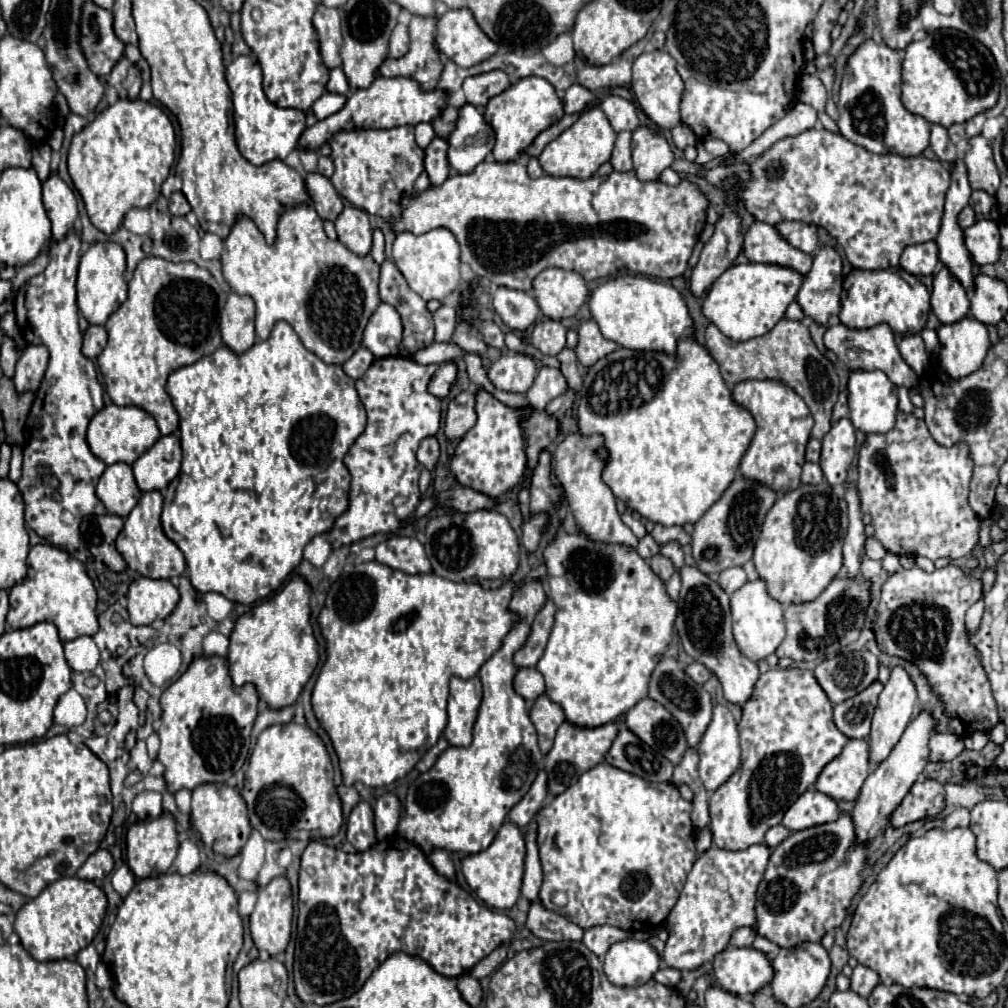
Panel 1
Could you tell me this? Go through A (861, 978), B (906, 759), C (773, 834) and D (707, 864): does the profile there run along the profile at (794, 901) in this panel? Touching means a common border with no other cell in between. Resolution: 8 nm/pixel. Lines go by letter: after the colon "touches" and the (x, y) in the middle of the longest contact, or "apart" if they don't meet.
A: apart
B: touches (855, 831)
C: touches (781, 841)
D: touches (757, 888)

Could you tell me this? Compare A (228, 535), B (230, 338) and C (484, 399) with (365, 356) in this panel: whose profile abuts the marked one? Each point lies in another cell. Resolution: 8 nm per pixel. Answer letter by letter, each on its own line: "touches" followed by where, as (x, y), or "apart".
A: touches (346, 374)
B: apart
C: apart

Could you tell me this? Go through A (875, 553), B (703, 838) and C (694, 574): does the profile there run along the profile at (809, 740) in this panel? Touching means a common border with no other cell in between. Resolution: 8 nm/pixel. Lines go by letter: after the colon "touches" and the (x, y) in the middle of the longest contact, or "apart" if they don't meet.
A: apart
B: touches (712, 834)
C: touches (752, 691)

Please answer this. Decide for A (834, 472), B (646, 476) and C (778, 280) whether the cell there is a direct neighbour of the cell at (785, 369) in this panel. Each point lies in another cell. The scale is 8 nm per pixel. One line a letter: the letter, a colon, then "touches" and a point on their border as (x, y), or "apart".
A: touches (827, 432)
B: touches (719, 368)
C: touches (744, 339)

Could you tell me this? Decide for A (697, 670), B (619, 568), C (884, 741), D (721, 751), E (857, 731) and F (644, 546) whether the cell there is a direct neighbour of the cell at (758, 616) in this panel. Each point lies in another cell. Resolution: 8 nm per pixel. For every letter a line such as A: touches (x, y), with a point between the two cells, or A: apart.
A: apart
B: apart
C: apart
D: apart
E: apart
F: apart

